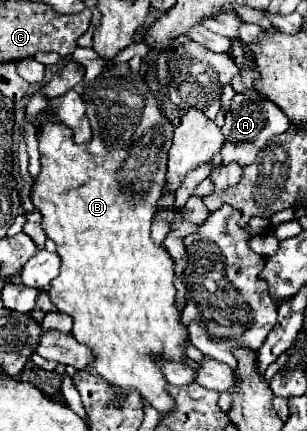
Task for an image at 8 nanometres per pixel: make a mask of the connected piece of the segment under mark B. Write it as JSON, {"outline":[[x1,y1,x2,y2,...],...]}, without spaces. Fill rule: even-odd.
{"outline":[[109,62,103,72,93,80,93,82,85,82,83,90,81,90,81,98,85,98,87,104,87,116,91,122,91,130,93,130,93,138,87,144,75,144,73,142,73,132,67,126,61,126,61,122,45,122,45,126,39,126,37,130,37,140,39,140,39,152,41,152,41,172,35,178,33,186,31,186,31,202,35,204,35,208,41,212,43,216,43,230,47,234,47,238,51,238,57,244,57,254,61,258,61,272,59,276,51,282,51,302,57,306,59,312,67,314,73,318,73,336,77,342,89,346,95,352,95,362,91,364,91,370,97,372,101,378,105,378,107,382,111,382,113,386,119,388,135,388,139,390,141,398,151,404,153,408,157,408,161,414,169,414,175,406,169,394,165,394,165,376,159,370,159,366,153,362,151,354,161,354,167,360,175,360,175,362,185,362,185,342,187,342,187,330,181,324,181,312,175,308,175,286,173,286,173,274,175,274,175,262,169,256,169,252,165,250,165,246,159,246,151,240,151,218,157,212,157,200,161,196,163,184,165,184,165,174,167,174,167,152,171,146,171,136,173,136,173,124,165,118,165,114,161,112,161,106,157,102,157,98,151,92,143,92,137,88,139,84,139,74,133,74,127,62]]}

